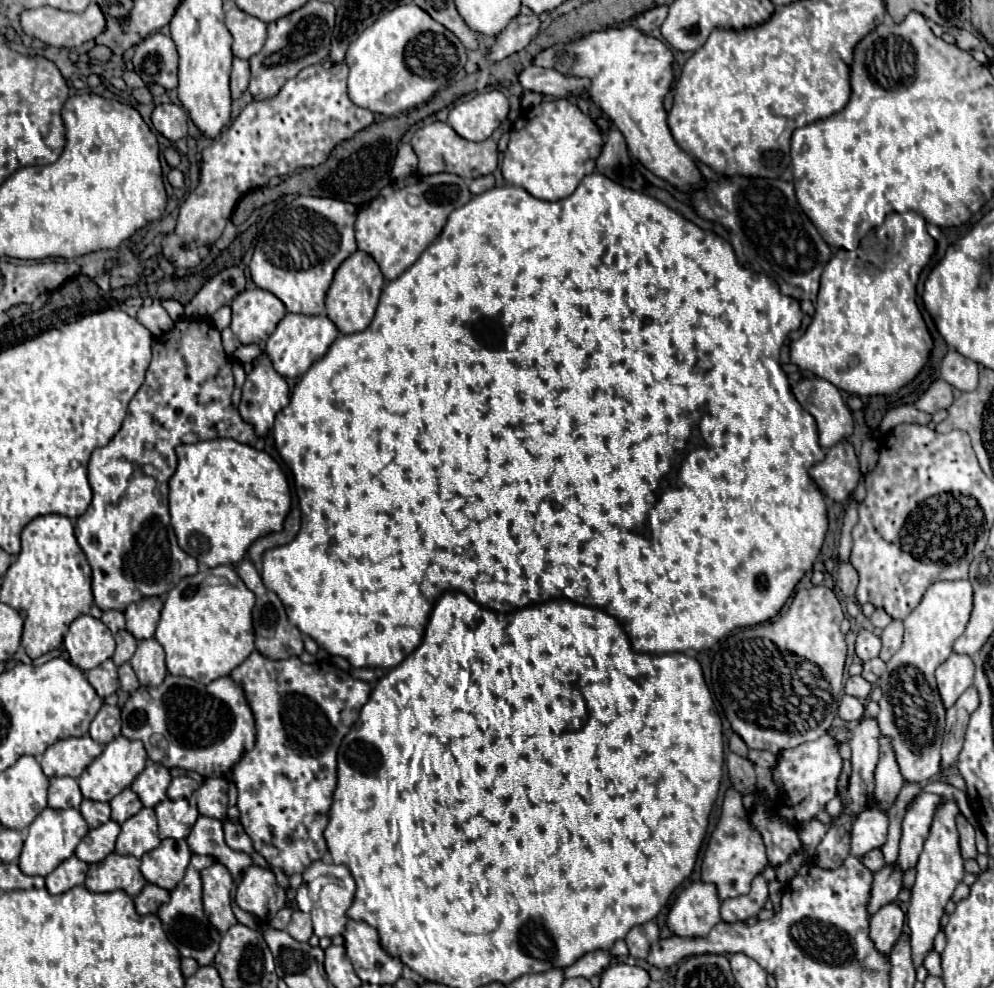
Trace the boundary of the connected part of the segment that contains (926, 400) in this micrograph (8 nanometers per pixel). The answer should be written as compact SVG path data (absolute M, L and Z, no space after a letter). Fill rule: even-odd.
M937 379L921 395L921 399L915 403L915 407L925 413L935 413L937 409L947 409L951 403L953 403L953 387L947 385L943 379Z

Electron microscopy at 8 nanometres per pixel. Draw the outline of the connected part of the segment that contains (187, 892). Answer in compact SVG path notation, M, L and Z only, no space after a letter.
M191 855L191 863L187 867L183 881L179 881L179 885L171 891L171 899L165 905L161 905L157 911L167 939L179 949L183 957L191 957L199 965L213 963L215 953L219 951L219 939L221 939L221 933L205 917L203 901L201 901L201 871L213 863L217 863L217 859L211 855Z

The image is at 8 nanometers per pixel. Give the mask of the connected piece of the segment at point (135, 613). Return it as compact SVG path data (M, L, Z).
M143 597L139 603L131 603L125 609L127 619L127 631L137 639L151 639L155 633L155 625L159 621L161 613L161 599L159 597Z

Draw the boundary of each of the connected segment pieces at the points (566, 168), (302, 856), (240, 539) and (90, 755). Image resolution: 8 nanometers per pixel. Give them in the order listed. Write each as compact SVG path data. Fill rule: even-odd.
M571 99L543 101L539 107L523 111L521 117L513 123L509 145L507 151L503 153L501 171L507 183L527 189L533 197L543 201L559 201L563 197L569 197L579 185L579 181L595 169L595 159L599 157L601 149L603 149L603 137L599 127L577 107L575 101Z
M253 651L229 677L241 685L257 727L255 749L245 753L231 769L231 779L237 785L239 821L251 837L253 849L263 855L267 863L283 869L287 875L303 873L313 861L327 853L323 831L331 795L337 785L337 749L349 727L357 721L361 707L367 703L371 685L353 679L347 671L329 663L303 663L299 657L275 661L259 651Z
M213 439L193 445L179 445L175 451L179 463L175 475L169 481L169 511L171 525L179 539L179 547L187 555L195 557L201 565L207 567L233 565L247 555L247 549L257 539L283 529L283 521L291 505L289 485L277 461L271 459L267 453L237 443L235 439Z
M83 735L53 743L39 761L47 777L79 777L101 751L101 743L93 741L89 735Z

